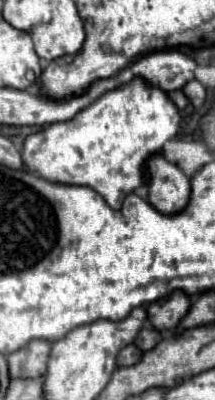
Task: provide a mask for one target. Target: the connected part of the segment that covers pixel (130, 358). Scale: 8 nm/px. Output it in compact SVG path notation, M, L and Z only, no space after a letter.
M128 345L128 347L124 347L124 349L120 351L120 355L118 355L118 367L138 363L138 361L140 361L140 355L142 355L142 351L140 351L136 345Z

